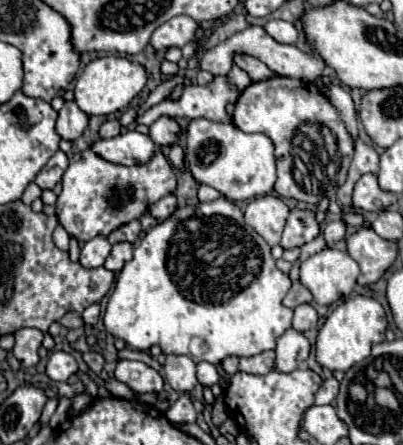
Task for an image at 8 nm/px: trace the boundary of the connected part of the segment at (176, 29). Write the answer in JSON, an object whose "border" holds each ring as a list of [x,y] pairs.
{"border":[[[176,16],[170,22],[166,22],[154,30],[150,44],[156,50],[166,50],[172,46],[182,48],[194,40],[196,28],[198,28],[198,22],[192,20],[190,16]]]}

